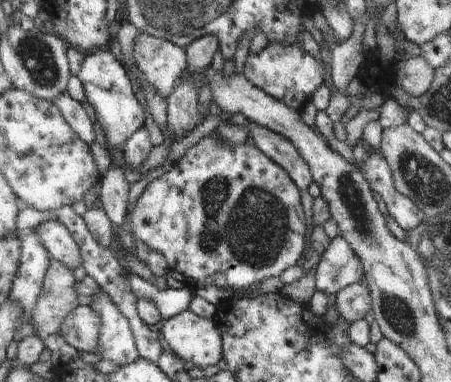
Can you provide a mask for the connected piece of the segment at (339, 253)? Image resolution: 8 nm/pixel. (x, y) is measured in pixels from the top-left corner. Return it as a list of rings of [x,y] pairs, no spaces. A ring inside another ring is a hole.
[[[339,235],[330,240],[314,266],[315,290],[325,296],[334,295],[351,283],[364,283],[360,260]]]

